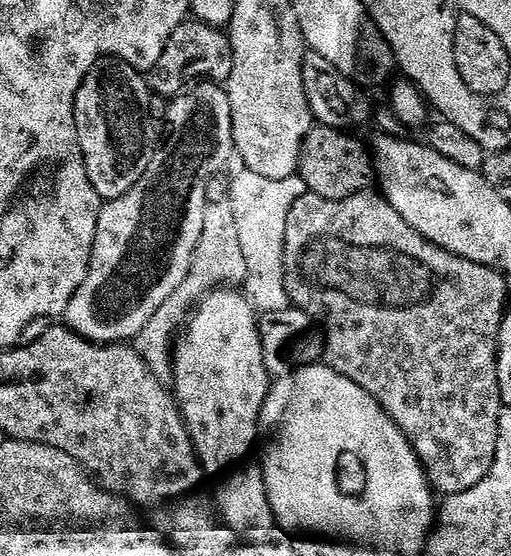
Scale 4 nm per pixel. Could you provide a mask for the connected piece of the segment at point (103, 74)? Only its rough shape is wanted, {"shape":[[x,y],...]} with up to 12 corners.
{"shape":[[100,60],[75,99],[79,155],[100,201],[151,161],[144,73]]}

